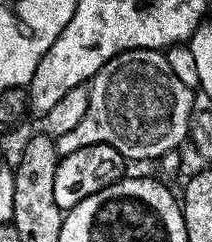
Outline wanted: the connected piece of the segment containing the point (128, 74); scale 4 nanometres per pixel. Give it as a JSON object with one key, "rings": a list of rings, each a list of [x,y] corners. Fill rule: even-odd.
{"rings":[[[163,50],[147,51],[123,51],[116,55],[90,80],[88,87],[88,104],[86,113],[70,133],[59,136],[56,139],[56,152],[62,157],[74,153],[83,147],[89,147],[95,143],[105,143],[118,153],[122,153],[125,160],[132,159],[156,159],[175,152],[180,142],[187,140],[194,118],[194,106],[192,107],[193,88],[182,85],[180,78],[170,69],[170,61]]]}

